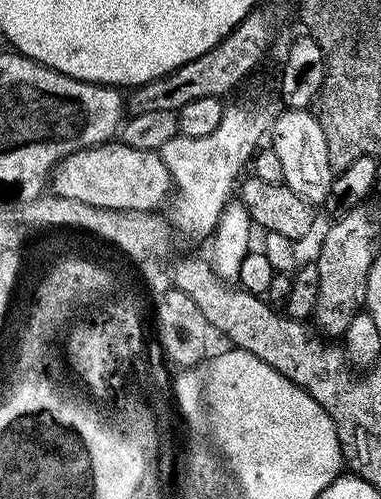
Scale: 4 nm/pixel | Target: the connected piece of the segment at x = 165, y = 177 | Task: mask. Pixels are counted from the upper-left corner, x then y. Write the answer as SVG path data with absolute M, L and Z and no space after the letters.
M121 141L101 143L98 147L89 147L83 151L72 153L63 159L52 172L52 191L60 197L68 197L85 204L103 206L104 209L136 210L157 212L162 202L167 199L172 191L170 174L162 161L162 156L157 150L145 151L144 149L130 148Z

